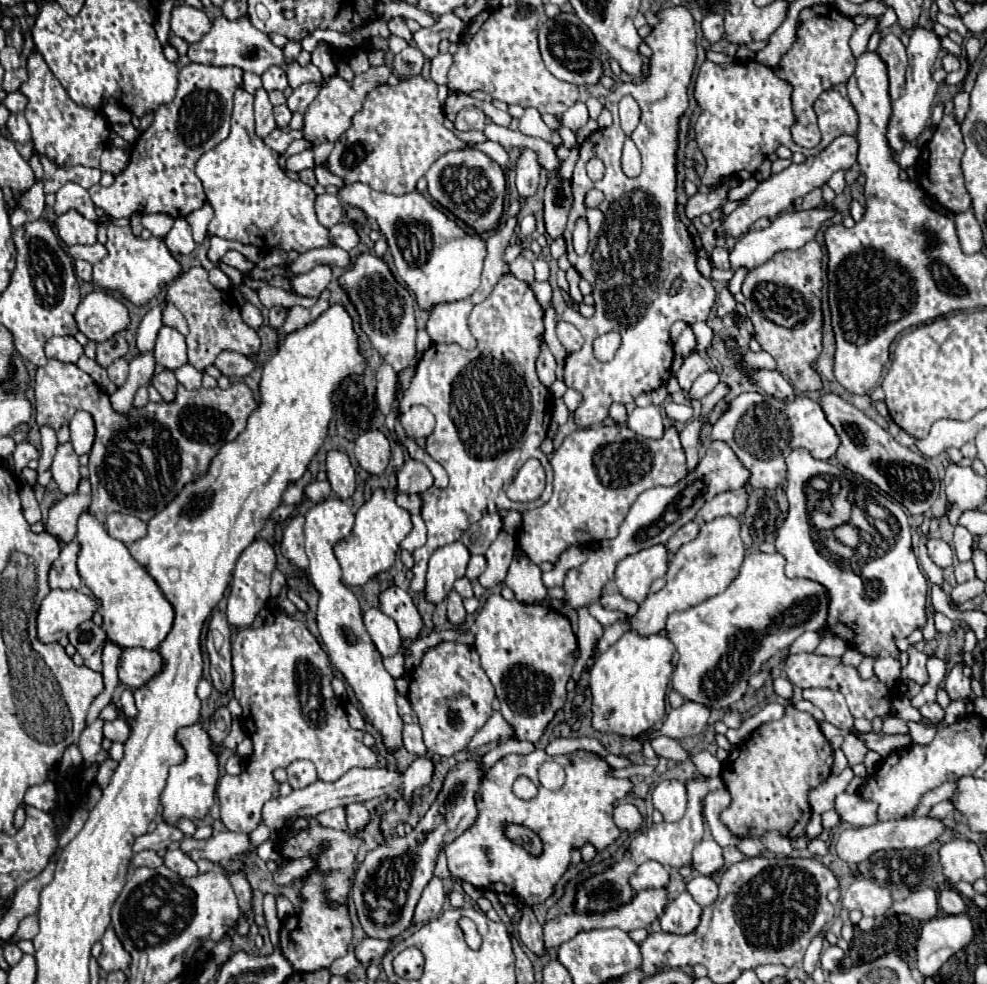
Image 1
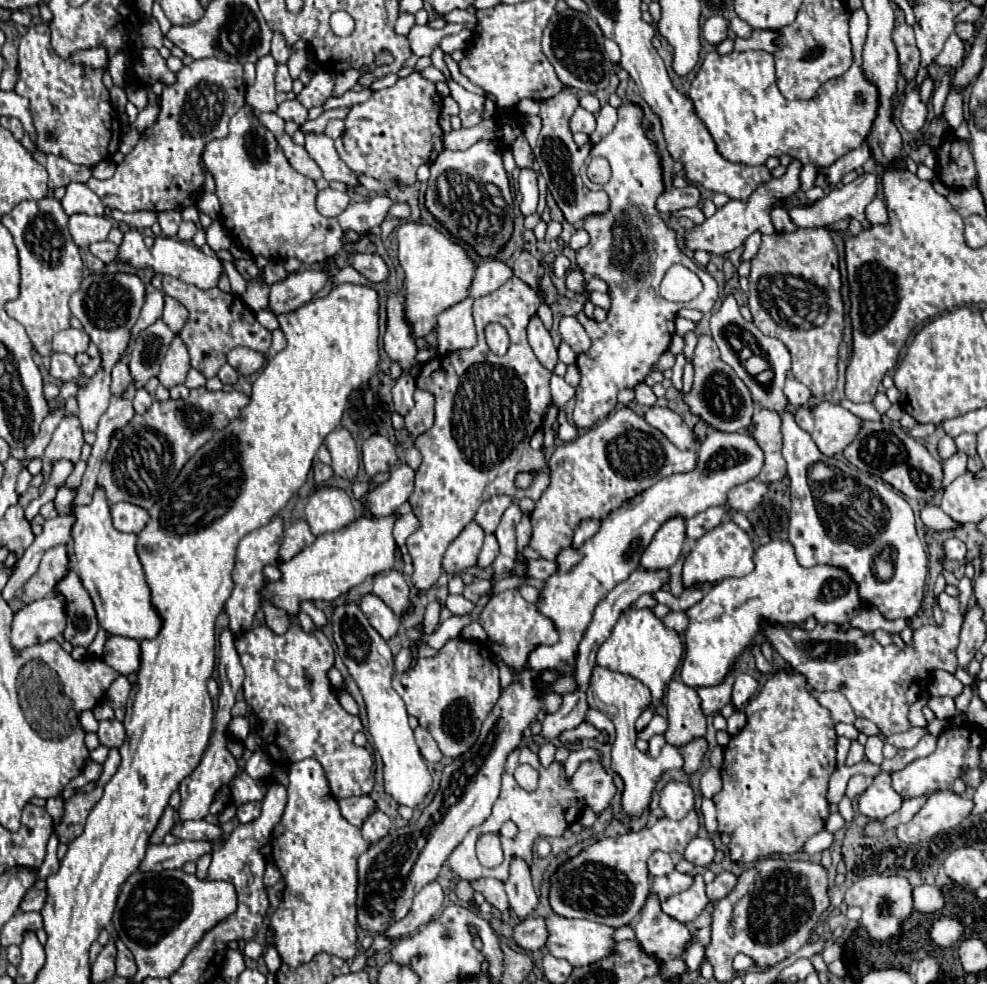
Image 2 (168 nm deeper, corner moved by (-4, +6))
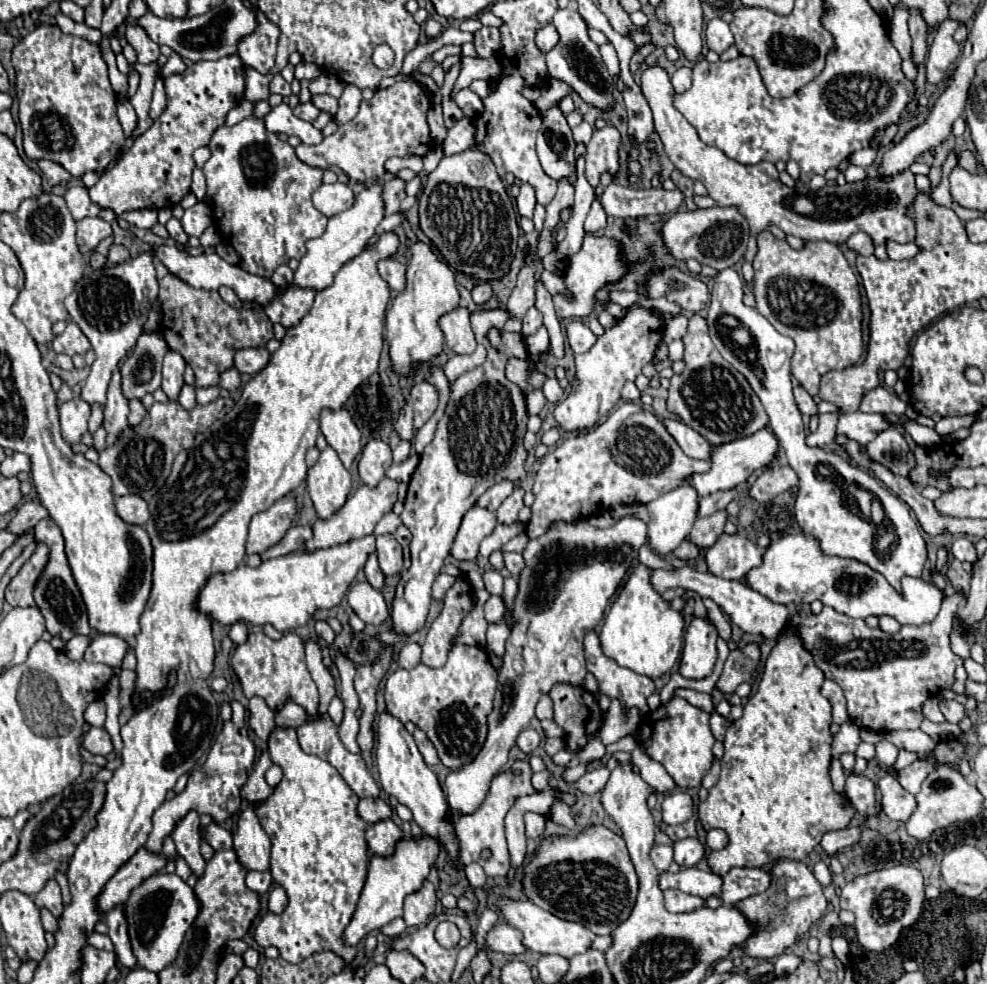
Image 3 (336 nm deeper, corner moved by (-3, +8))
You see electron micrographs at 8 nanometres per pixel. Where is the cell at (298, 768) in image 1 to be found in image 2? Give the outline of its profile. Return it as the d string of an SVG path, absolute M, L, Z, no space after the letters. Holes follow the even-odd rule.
M303 759L289 765L289 803L285 807L281 823L271 835L271 855L285 879L283 901L271 917L271 927L275 929L275 949L279 951L283 963L299 967L309 963L317 953L331 953L345 961L357 955L357 857L369 847L361 837L361 829L347 823L337 807L337 803L327 803L331 791L327 787L327 777L317 759Z

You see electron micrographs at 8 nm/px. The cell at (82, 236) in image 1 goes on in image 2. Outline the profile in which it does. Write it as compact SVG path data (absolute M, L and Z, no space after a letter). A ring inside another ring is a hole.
M75 213L69 217L69 231L77 247L89 247L95 241L105 241L111 231L111 221L107 217L91 217L85 213Z

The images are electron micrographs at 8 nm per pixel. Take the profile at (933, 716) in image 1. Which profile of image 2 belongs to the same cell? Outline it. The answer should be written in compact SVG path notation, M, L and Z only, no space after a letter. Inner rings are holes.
M929 697L927 707L935 713L937 719L951 719L955 715L955 703L951 697Z

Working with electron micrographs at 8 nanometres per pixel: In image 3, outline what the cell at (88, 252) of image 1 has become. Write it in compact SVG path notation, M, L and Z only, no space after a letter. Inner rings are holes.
M112 245L110 247L110 253L108 253L108 263L110 265L116 265L116 263L124 263L130 259L130 253L124 245Z

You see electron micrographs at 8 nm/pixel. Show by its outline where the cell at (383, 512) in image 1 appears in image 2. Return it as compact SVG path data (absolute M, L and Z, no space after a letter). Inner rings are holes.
M369 513L359 515L351 525L325 533L315 539L313 545L305 547L291 561L279 565L283 577L281 581L267 581L265 591L271 595L271 601L285 609L289 615L299 611L299 601L333 601L349 589L363 583L367 577L379 575L383 571L393 569L395 563L395 539L391 535L393 523L399 519L399 513L391 513L385 517L373 517Z

